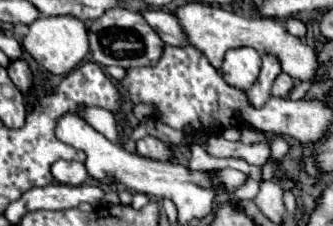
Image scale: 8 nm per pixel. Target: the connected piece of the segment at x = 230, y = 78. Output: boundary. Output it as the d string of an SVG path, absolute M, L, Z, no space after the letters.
M235 48L225 54L221 74L229 86L249 90L261 70L261 56L253 48Z

